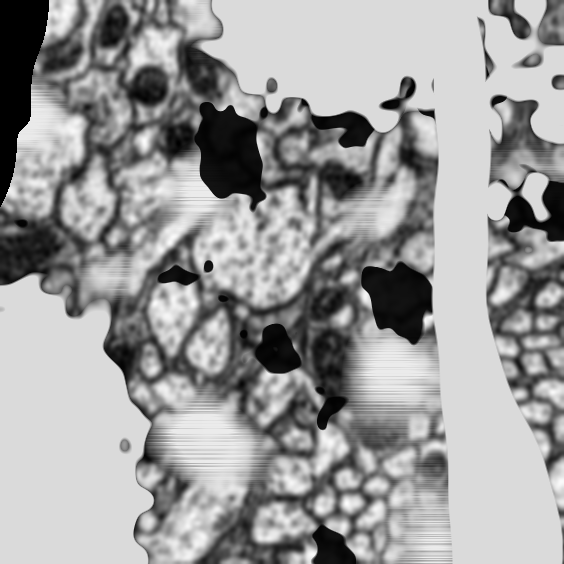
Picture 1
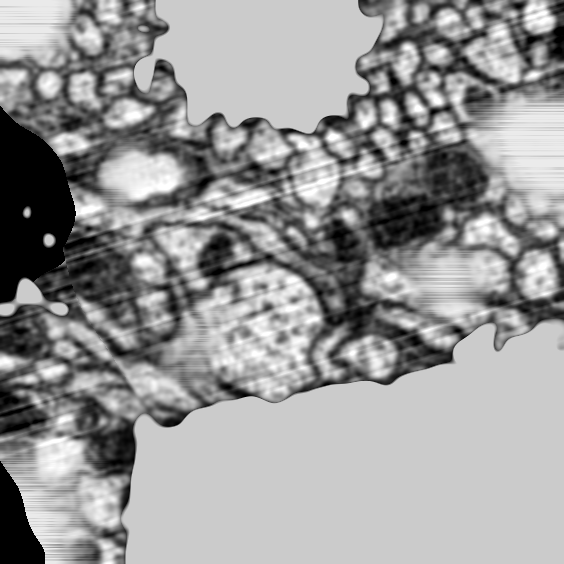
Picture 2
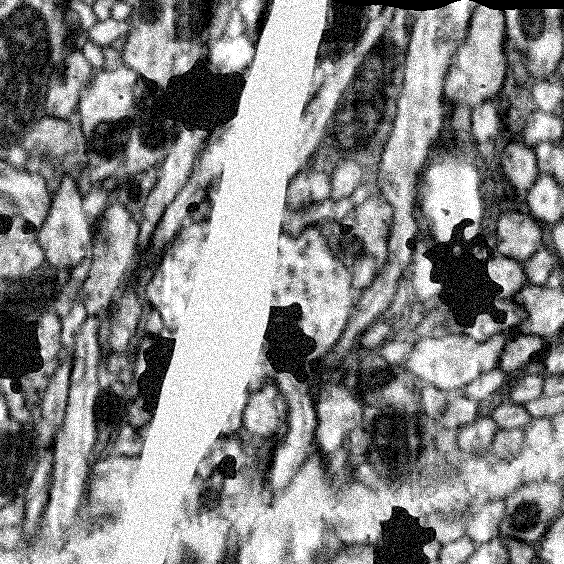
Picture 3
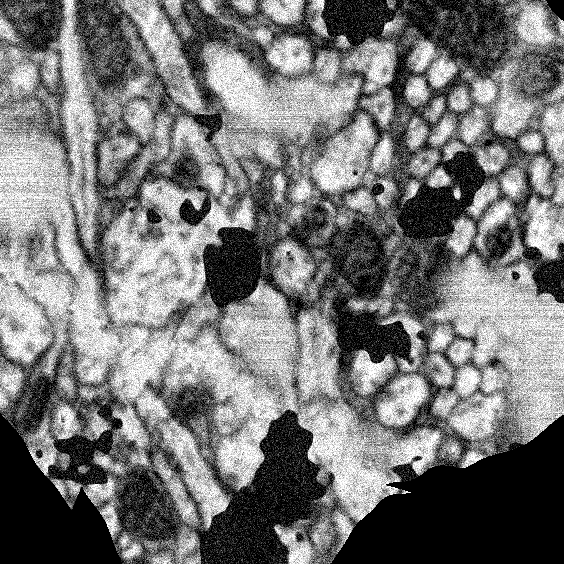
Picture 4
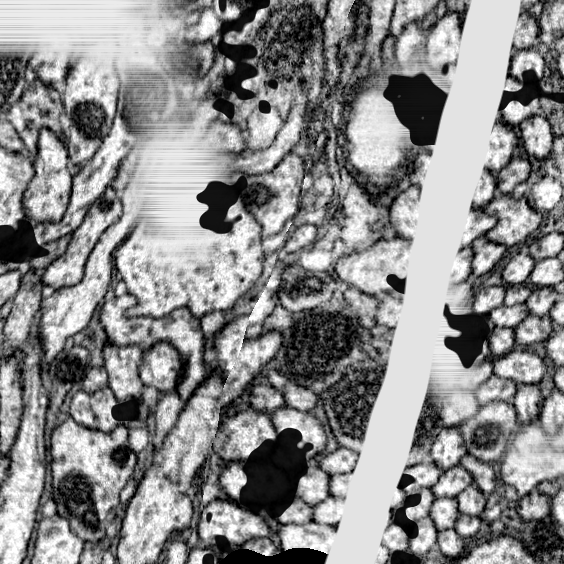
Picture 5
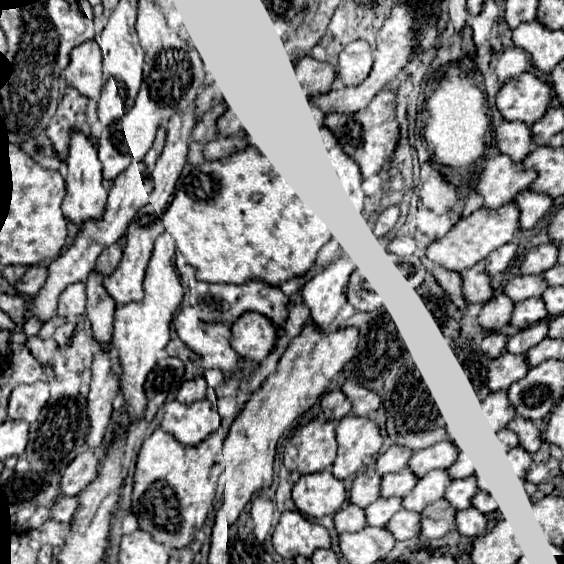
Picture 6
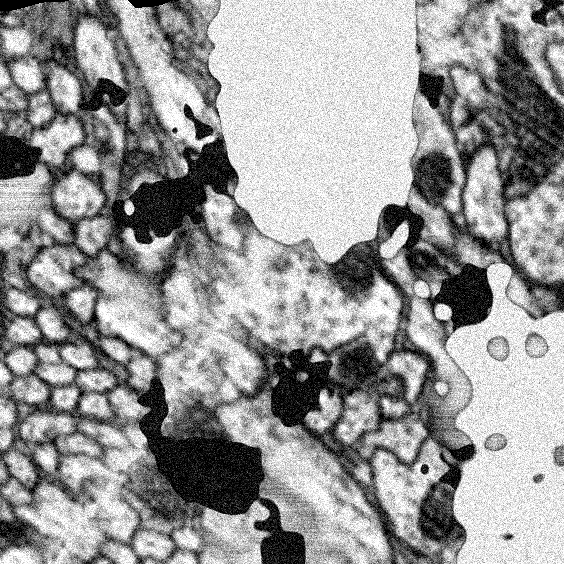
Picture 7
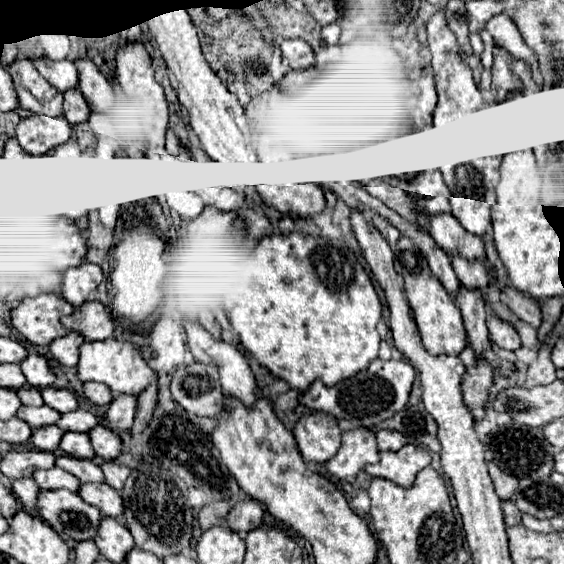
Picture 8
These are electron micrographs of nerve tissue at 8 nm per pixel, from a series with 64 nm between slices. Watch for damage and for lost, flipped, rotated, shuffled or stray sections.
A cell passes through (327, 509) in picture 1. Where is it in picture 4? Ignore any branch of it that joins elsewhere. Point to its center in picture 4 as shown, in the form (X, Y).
(440, 372)

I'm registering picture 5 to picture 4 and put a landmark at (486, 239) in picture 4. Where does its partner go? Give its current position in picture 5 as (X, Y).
(473, 428)

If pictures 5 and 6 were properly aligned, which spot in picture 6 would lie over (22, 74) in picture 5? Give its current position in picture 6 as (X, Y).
(56, 88)

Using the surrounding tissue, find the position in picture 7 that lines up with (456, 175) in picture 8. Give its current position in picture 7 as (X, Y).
(419, 174)

